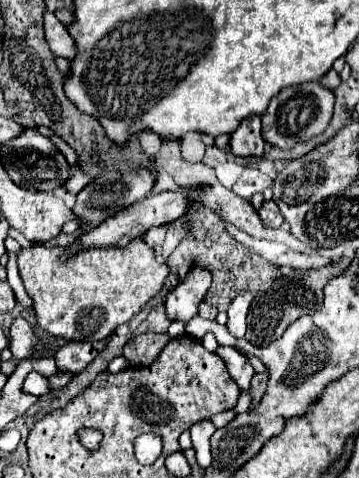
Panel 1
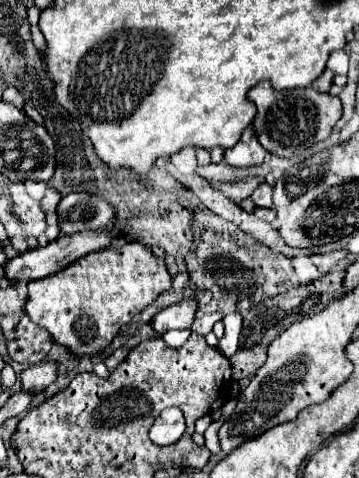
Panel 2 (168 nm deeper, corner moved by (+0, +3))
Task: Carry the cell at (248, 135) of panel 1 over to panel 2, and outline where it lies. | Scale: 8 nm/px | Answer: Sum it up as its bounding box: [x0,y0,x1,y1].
[225,125,267,167]

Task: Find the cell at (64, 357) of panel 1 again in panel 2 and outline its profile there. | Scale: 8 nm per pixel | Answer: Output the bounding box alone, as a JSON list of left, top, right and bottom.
[21,361,59,389]

